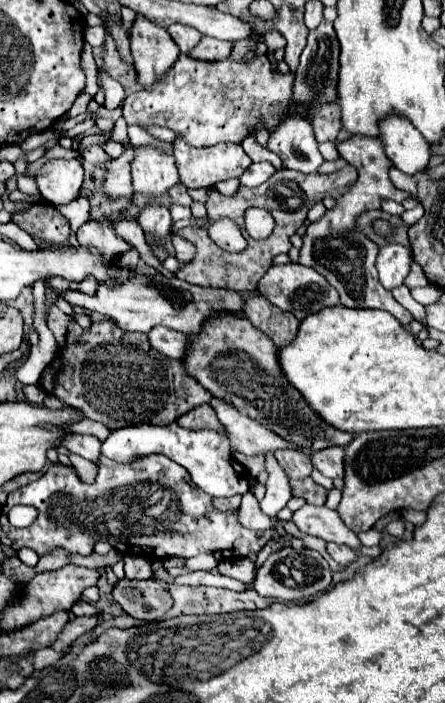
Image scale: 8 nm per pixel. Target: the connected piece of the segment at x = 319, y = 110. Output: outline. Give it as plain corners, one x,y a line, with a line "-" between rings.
320,105
310,111
316,141
336,141
340,131
340,105

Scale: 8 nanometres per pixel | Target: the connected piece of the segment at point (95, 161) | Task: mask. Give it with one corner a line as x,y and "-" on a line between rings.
100,145
88,147
88,149
82,153
82,157
84,157
84,161
90,161
92,165
106,165
106,163
112,161
112,157
110,157

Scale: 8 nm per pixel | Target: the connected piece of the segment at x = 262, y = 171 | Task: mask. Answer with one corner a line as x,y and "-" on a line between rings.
266,161
262,163
252,163
242,175
240,175
240,185
246,185
246,187
258,187
262,185
264,181
268,181
272,175
274,175
274,167

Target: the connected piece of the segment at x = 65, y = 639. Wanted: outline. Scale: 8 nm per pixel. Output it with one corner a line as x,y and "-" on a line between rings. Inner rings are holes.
90,615
90,617
74,617
74,619
72,619
72,621
64,627
64,631
60,633
60,637
54,641
52,649
62,651
62,649
70,647
70,645
72,645
72,641
74,641
74,639
78,639
82,633
92,631
92,629
96,627
98,619
100,619
100,615

